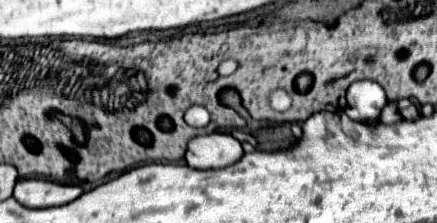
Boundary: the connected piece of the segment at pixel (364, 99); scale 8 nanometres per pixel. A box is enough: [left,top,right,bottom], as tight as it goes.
[346,80,388,122]

